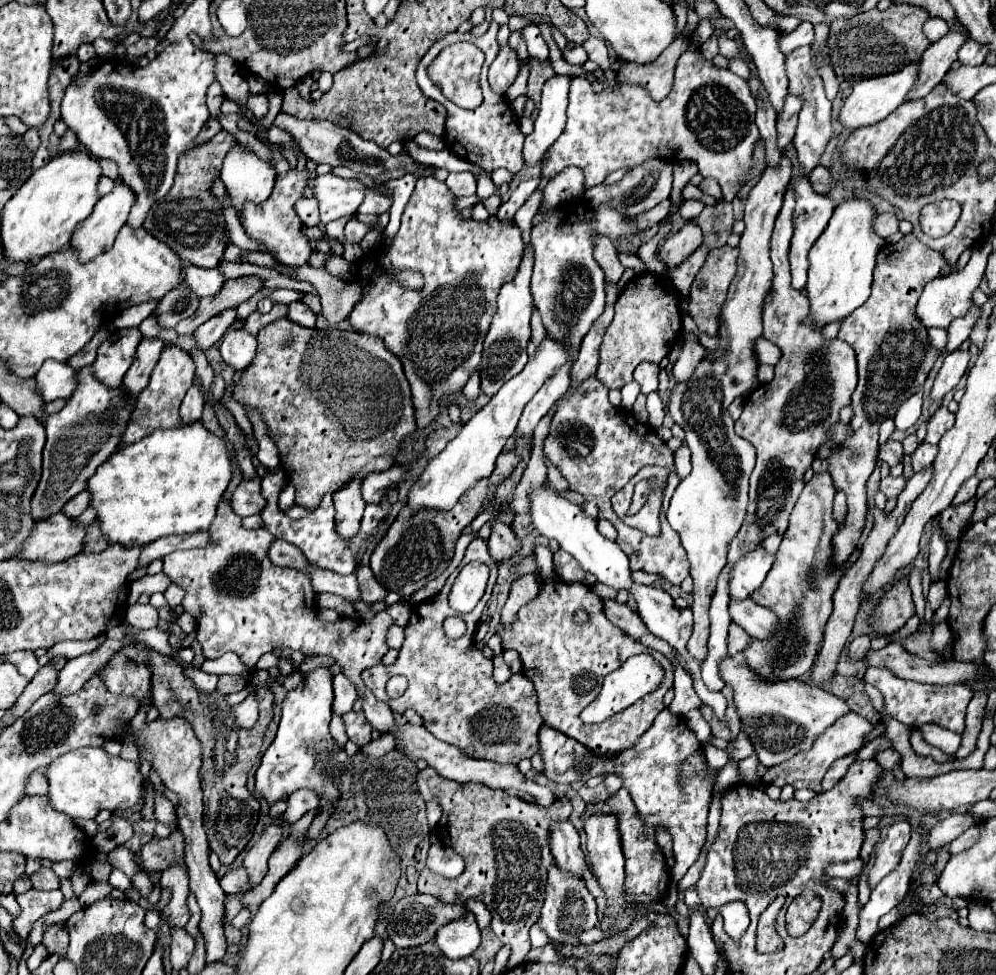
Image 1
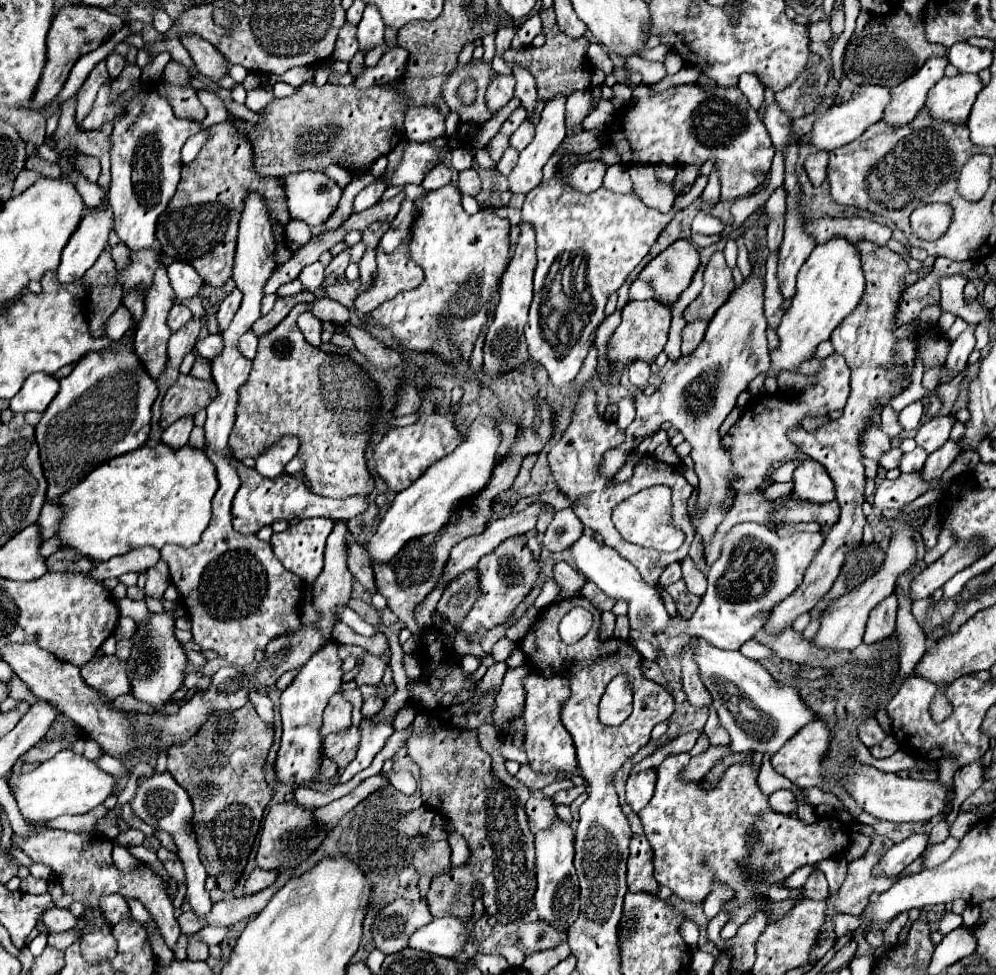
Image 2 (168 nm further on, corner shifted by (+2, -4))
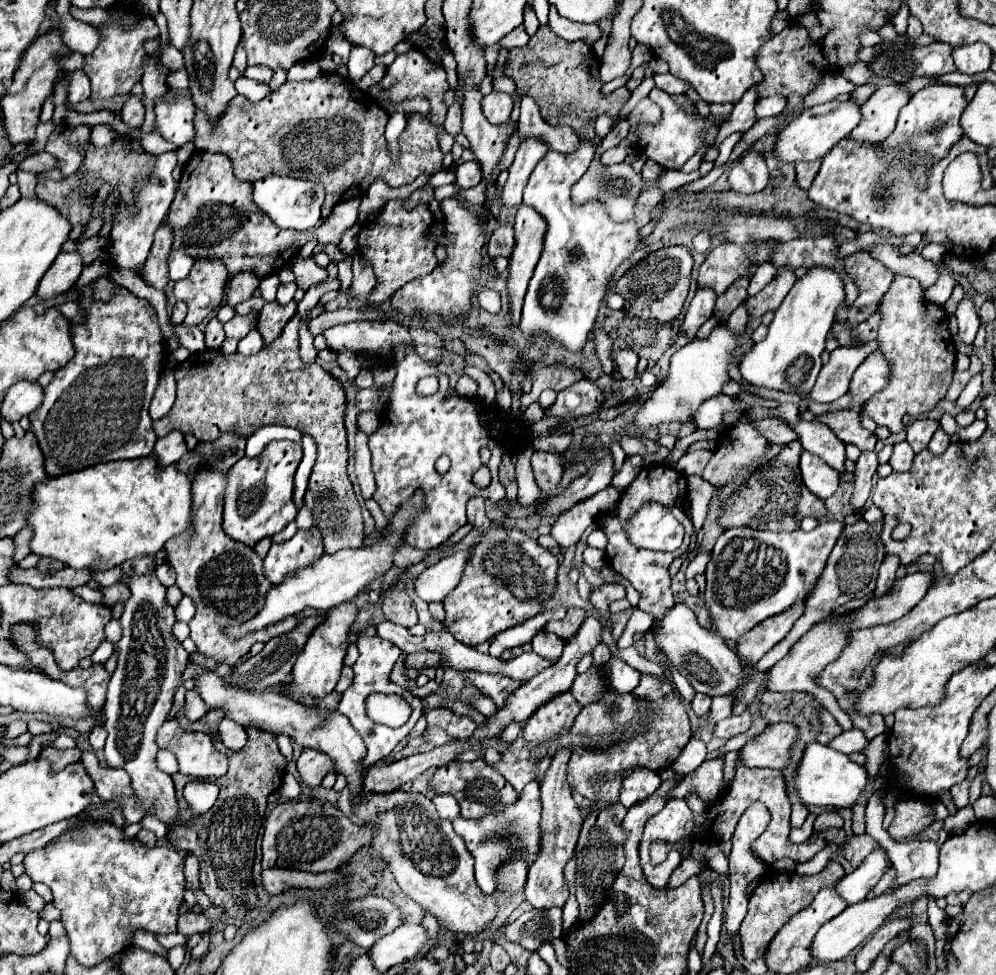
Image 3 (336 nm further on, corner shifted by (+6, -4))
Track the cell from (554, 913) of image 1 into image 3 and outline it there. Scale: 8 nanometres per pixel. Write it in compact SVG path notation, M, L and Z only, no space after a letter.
M562 747L552 757L552 763L542 781L542 841L540 853L536 861L528 869L526 881L526 899L534 909L550 909L550 907L564 907L568 899L568 887L564 881L564 865L572 859L574 847L580 835L580 825L584 823L576 801L572 799L572 787L568 783L568 761L572 757L570 747Z

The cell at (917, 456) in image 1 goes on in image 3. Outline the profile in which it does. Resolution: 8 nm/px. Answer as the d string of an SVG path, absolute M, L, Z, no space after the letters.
M906 441L894 445L894 453L890 459L890 465L894 471L908 471L912 465L912 459L914 459L914 451Z

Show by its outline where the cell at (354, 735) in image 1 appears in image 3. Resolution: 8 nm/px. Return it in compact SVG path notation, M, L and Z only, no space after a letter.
M304 749L296 761L296 767L298 767L302 781L308 787L318 787L322 783L324 775L334 771L334 763L330 761L330 757L320 751L314 751L314 749Z

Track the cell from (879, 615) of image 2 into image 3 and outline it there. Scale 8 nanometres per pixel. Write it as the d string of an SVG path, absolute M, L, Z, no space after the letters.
M886 555L886 559L880 565L880 575L878 575L878 583L876 583L876 597L882 597L884 593L890 591L894 579L896 579L896 569L900 565L900 559L896 555Z

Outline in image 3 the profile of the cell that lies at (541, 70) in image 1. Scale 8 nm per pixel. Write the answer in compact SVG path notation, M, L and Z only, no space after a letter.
M540 25L524 47L510 49L510 61L504 73L514 79L520 95L532 95L548 125L568 125L582 141L592 141L596 147L602 143L602 137L596 135L594 121L600 115L608 115L616 125L620 121L620 109L630 97L626 87L604 95L592 47L586 41L564 41L548 25Z

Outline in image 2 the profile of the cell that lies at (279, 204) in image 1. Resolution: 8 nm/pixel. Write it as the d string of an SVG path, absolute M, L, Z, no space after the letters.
M316 261L316 263L308 265L308 267L304 267L298 279L304 283L306 289L310 289L310 291L318 289L324 283L324 267L322 267L322 263Z

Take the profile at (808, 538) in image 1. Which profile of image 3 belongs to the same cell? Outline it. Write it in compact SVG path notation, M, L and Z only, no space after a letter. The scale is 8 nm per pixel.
M804 451L800 459L800 471L804 485L816 497L830 497L838 489L838 473L826 465L820 457Z

